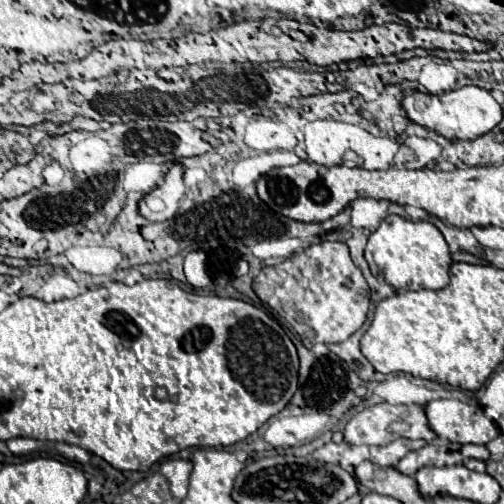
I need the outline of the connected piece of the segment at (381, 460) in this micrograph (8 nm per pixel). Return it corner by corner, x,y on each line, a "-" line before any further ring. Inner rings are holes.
397,438
391,444
385,446
371,446
371,462
379,466
397,466
397,462
411,450
421,448
423,440
409,440
409,438

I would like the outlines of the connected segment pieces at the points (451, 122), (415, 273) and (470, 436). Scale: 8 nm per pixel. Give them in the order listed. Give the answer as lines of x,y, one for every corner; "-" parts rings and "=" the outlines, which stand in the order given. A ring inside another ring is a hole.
463,86
439,100
443,106
439,116
445,116
443,128
449,130
443,134
449,140
473,140
501,122
501,106
479,86
=
389,214
381,226
369,236
365,260
373,276
383,276
387,284
403,290
439,290
449,284
451,254
443,234
429,222
411,222
403,216
=
433,400
427,404
429,426
439,438
459,444
487,444
495,440
501,430
485,416
479,404
461,400

